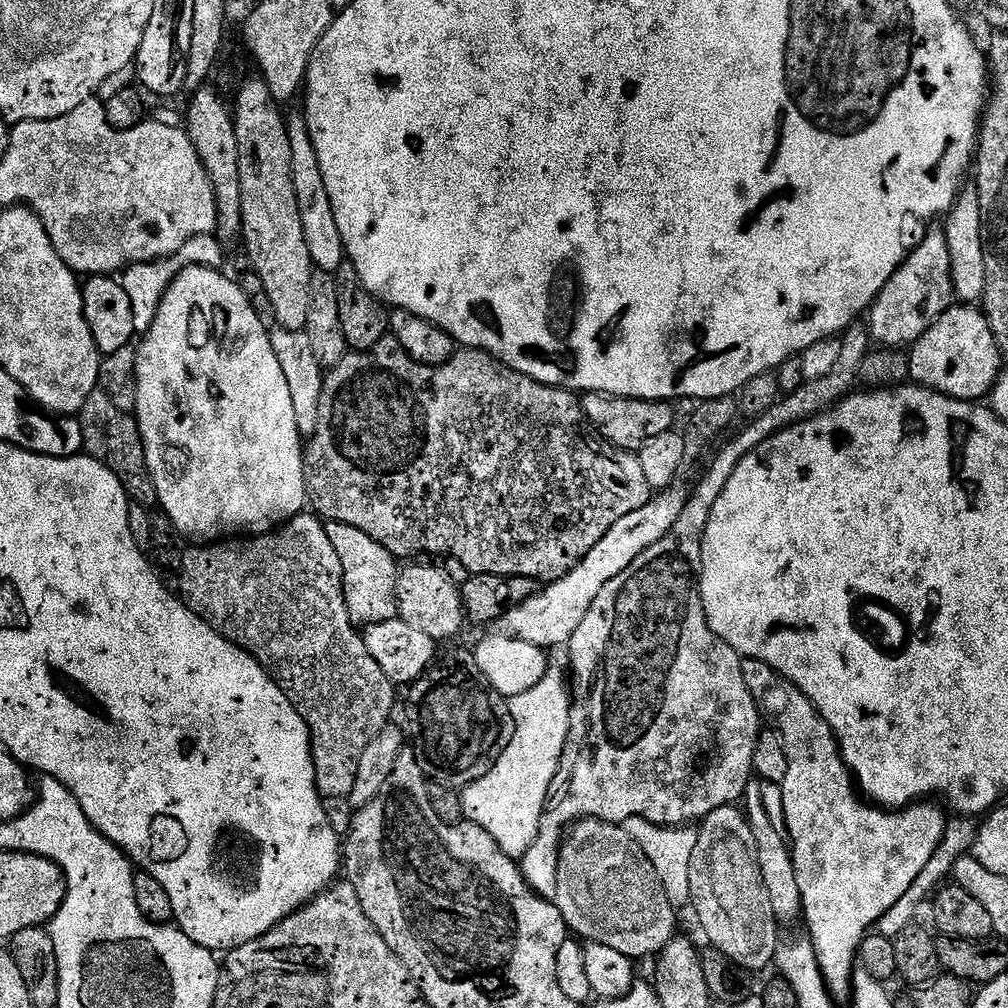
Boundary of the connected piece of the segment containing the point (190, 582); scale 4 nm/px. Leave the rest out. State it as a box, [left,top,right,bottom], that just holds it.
[178,510,398,802]

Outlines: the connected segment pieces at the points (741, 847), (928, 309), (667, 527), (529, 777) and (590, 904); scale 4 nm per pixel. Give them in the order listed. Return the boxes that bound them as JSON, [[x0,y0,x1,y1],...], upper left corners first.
[[690,804,782,974],[866,230,953,350],[498,486,690,650],[459,662,573,858],[554,820,678,958]]

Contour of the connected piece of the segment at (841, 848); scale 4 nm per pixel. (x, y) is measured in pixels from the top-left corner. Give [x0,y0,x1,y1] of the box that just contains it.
[742,659,949,998]

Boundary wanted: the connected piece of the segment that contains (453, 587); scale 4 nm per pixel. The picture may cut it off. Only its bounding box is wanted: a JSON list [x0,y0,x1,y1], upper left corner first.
[396,563,466,642]

